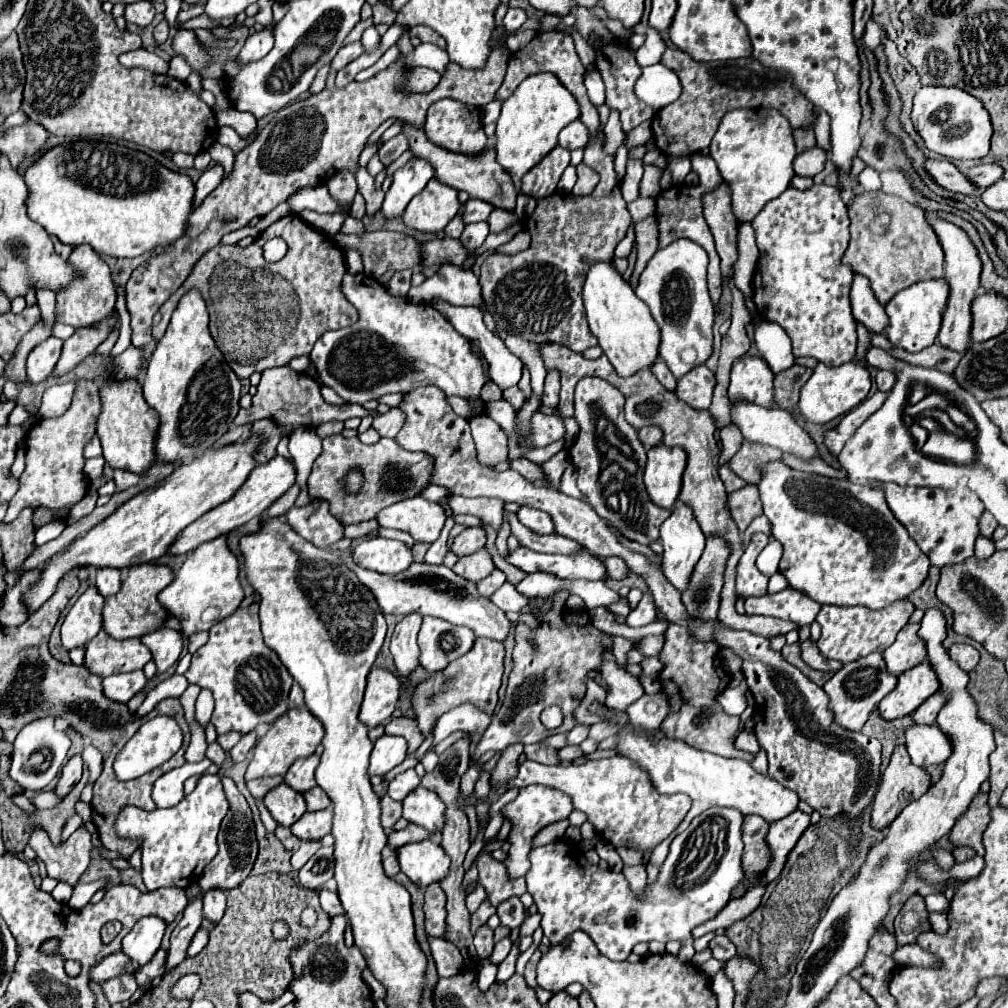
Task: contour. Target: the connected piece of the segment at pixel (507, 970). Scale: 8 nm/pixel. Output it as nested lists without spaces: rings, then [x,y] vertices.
[[[517,935],[517,941],[513,943],[513,949],[511,953],[499,963],[499,973],[497,973],[497,981],[507,981],[513,973],[515,973],[515,963],[517,963],[517,957],[519,957],[519,941],[521,937]]]

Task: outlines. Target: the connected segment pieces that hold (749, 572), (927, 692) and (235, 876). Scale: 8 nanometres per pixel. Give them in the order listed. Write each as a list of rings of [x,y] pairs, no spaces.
[[[755,533],[751,537],[749,547],[745,549],[737,569],[735,569],[735,581],[737,581],[737,595],[743,597],[759,597],[767,593],[767,581],[769,577],[763,575],[757,567],[755,567],[755,559],[757,555],[763,551],[763,547],[769,543],[769,537],[763,533]]]
[[[923,661],[921,665],[899,675],[895,689],[881,699],[877,709],[885,719],[911,715],[937,689],[939,689],[937,677],[933,675],[933,669]]]
[[[223,777],[221,779],[227,801],[229,801],[229,811],[221,823],[221,831],[219,831],[219,853],[215,855],[215,859],[205,867],[199,885],[203,891],[211,889],[211,887],[219,887],[219,889],[233,889],[237,887],[249,873],[251,867],[255,863],[257,857],[257,839],[255,839],[255,827],[253,827],[253,819],[251,819],[251,809],[245,801],[245,797],[239,793],[239,789],[235,787],[233,779]]]

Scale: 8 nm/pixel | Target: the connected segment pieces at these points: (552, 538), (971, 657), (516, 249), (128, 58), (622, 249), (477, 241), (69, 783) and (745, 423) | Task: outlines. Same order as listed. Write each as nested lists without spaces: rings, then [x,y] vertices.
[[[503,511],[503,515],[509,521],[511,533],[519,539],[519,543],[531,551],[537,553],[573,553],[579,549],[579,543],[573,539],[567,539],[563,535],[551,533],[551,535],[539,535],[535,531],[531,531],[529,527],[525,527],[517,515],[513,511]]]
[[[951,645],[949,657],[951,657],[953,661],[957,661],[959,667],[961,667],[963,671],[967,671],[967,673],[969,673],[971,669],[975,669],[975,665],[979,663],[979,651],[977,651],[975,647],[971,647],[971,645]]]
[[[521,231],[509,243],[497,247],[497,251],[499,253],[505,253],[505,255],[517,255],[517,253],[521,253],[521,251],[525,251],[529,247],[529,241],[531,241],[529,233],[527,231]]]
[[[143,48],[120,55],[119,62],[125,67],[143,67],[151,73],[167,73],[167,61]]]
[[[629,227],[627,235],[619,241],[619,245],[617,245],[617,249],[615,249],[615,255],[617,255],[617,257],[629,255],[631,249],[633,249],[633,241],[635,241],[635,233],[633,233],[633,227]]]
[[[469,223],[463,229],[461,235],[461,243],[465,243],[465,247],[469,249],[477,249],[489,235],[489,225],[487,223]]]
[[[73,755],[73,757],[67,761],[67,765],[63,767],[63,771],[61,771],[61,779],[59,779],[57,789],[55,789],[57,795],[65,797],[65,795],[79,783],[81,773],[83,773],[83,757],[81,757],[81,755]]]
[[[733,399],[733,401],[735,403],[729,403],[731,423],[735,423],[741,429],[741,433],[747,441],[761,443],[761,445],[771,445],[775,449],[781,449],[781,453],[795,455],[803,461],[819,457],[815,441],[811,439],[811,435],[803,427],[797,425],[797,421],[793,419],[793,415],[789,411],[785,411],[785,409],[767,409],[767,407],[761,407],[757,403],[749,403],[747,399]]]

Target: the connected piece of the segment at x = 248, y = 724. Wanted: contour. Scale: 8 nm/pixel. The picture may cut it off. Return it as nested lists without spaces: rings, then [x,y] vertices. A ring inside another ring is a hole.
[[[257,603],[237,609],[233,615],[213,625],[209,631],[209,641],[197,649],[197,653],[193,653],[191,667],[185,677],[189,683],[211,689],[215,697],[211,723],[215,725],[217,735],[227,731],[249,733],[259,725],[271,725],[287,711],[287,697],[293,685],[293,677],[289,675],[287,667],[263,641]]]

